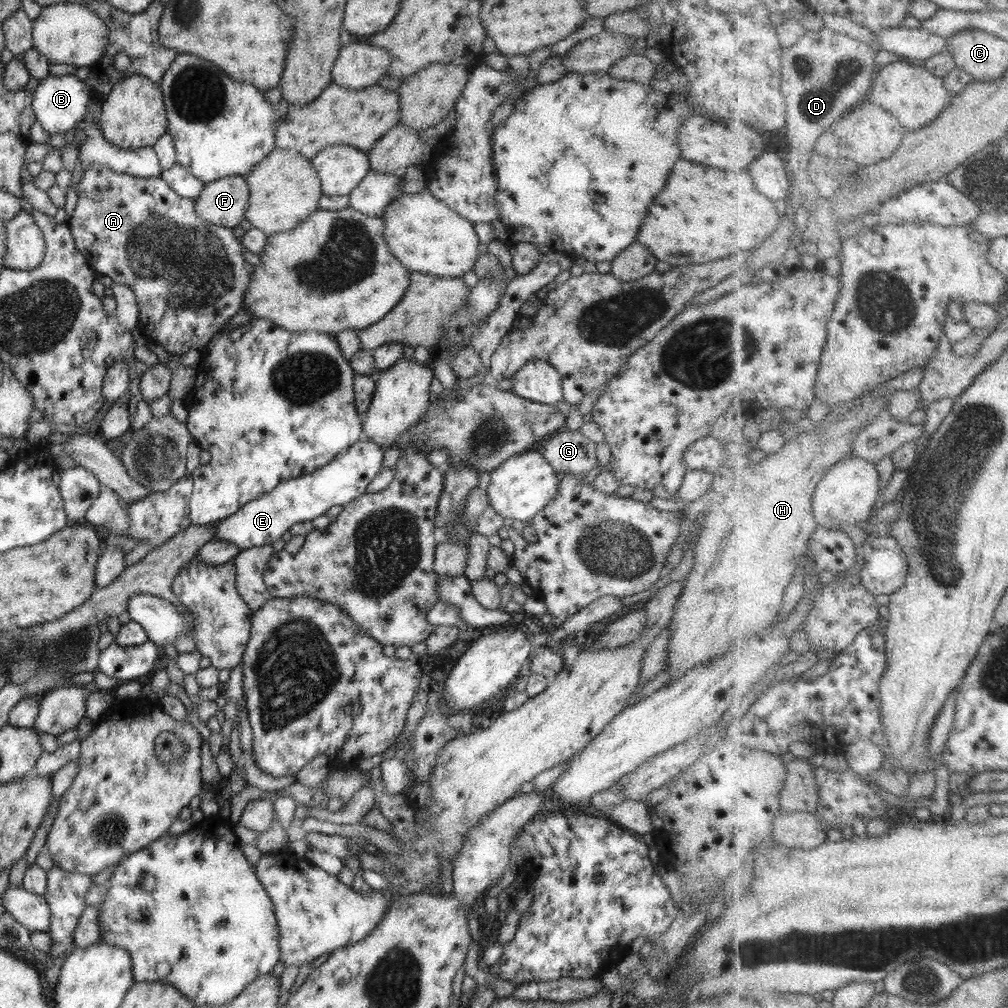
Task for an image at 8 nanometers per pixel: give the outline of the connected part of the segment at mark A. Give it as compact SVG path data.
M93 164L90 168L87 168L75 190L78 195L78 201L75 212L66 221L66 224L70 227L76 249L78 249L82 256L86 257L86 260L96 273L110 276L113 282L125 284L134 291L140 311L139 330L149 343L164 347L168 352L174 354L184 354L184 352L192 350L192 348L202 349L211 341L211 338L216 333L222 330L234 314L242 308L244 291L250 282L254 266L250 265L242 257L241 249L244 249L244 246L240 239L236 239L231 228L210 224L197 215L195 212L195 199L178 196L161 176L138 178L131 174L114 172L113 169L101 164Z

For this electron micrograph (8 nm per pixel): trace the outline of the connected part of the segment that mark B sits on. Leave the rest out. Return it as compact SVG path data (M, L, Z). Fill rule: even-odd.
M50 75L43 78L32 95L32 111L34 111L36 121L40 122L42 128L50 135L68 132L70 128L74 128L76 124L88 117L90 89L85 81L78 79L76 75Z

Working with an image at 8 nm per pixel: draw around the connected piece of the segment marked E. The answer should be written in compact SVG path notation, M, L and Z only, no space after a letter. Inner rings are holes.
M372 441L355 442L323 468L283 481L270 493L244 504L229 518L216 522L212 536L216 540L233 542L240 550L271 545L280 538L286 538L292 525L313 521L333 506L344 507L365 494L368 485L383 468L384 453L380 445Z

